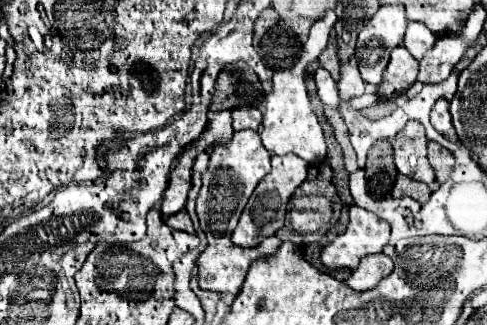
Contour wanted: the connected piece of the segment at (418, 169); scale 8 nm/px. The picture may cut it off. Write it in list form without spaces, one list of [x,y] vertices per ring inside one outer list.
[[[407,122],[403,130],[393,140],[395,166],[401,174],[421,180],[425,184],[435,182],[435,174],[431,164],[427,162],[427,138],[421,122]]]

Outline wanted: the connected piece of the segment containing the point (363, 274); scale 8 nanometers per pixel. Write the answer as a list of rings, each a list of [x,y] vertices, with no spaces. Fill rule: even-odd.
[[[383,252],[369,254],[367,258],[361,258],[361,262],[359,262],[359,266],[355,270],[351,270],[345,284],[351,286],[353,290],[359,290],[359,292],[371,290],[385,276],[389,276],[391,270],[393,270],[393,262],[391,262],[389,256],[385,256]]]

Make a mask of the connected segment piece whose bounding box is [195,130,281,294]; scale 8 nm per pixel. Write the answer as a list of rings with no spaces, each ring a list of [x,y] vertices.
[[[241,130],[233,132],[231,142],[227,144],[215,144],[209,150],[209,164],[203,172],[203,186],[197,196],[197,216],[203,232],[207,234],[207,248],[199,254],[195,260],[199,270],[199,288],[219,294],[237,294],[245,274],[251,264],[259,258],[271,256],[281,246],[281,240],[276,236],[267,237],[259,246],[260,250],[243,250],[231,244],[231,232],[235,230],[239,222],[239,214],[243,212],[243,206],[247,204],[249,196],[257,188],[257,184],[269,174],[271,156],[261,144],[261,138],[255,130]]]

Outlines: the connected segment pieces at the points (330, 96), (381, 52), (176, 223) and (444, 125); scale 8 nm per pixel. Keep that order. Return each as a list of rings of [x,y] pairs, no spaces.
[[[319,66],[313,76],[315,76],[315,84],[317,84],[317,92],[319,92],[321,102],[331,108],[339,108],[339,92],[337,92],[337,84],[333,82],[331,74]]]
[[[391,4],[391,6],[381,6],[375,12],[375,16],[365,24],[365,28],[359,32],[355,58],[357,58],[357,66],[359,66],[359,72],[361,72],[361,78],[365,82],[369,82],[369,84],[381,84],[383,82],[383,72],[387,68],[389,54],[391,54],[391,50],[395,46],[401,46],[405,26],[407,26],[405,8],[399,6],[399,4]]]
[[[181,210],[179,214],[173,214],[171,218],[165,218],[165,224],[175,228],[175,230],[183,230],[183,232],[189,232],[189,234],[195,234],[193,230],[193,224],[191,224],[191,218],[185,210]]]
[[[439,98],[431,110],[431,124],[437,132],[445,134],[451,130],[451,114],[449,114],[449,102],[445,98]]]

